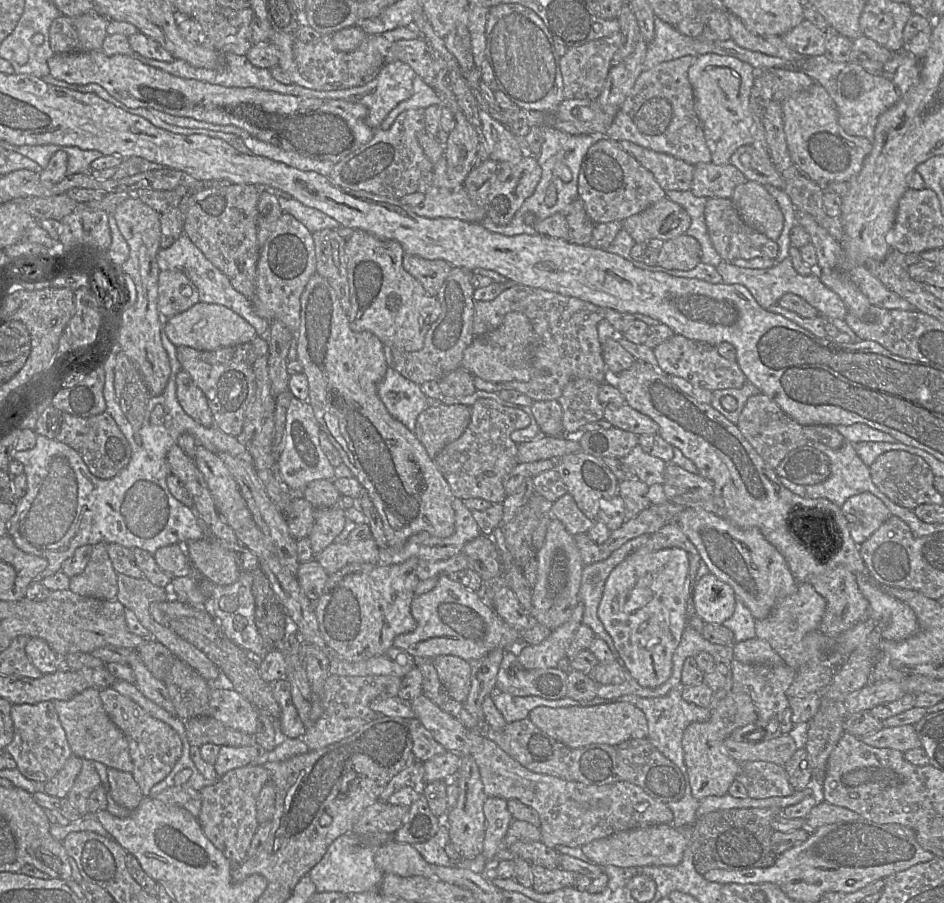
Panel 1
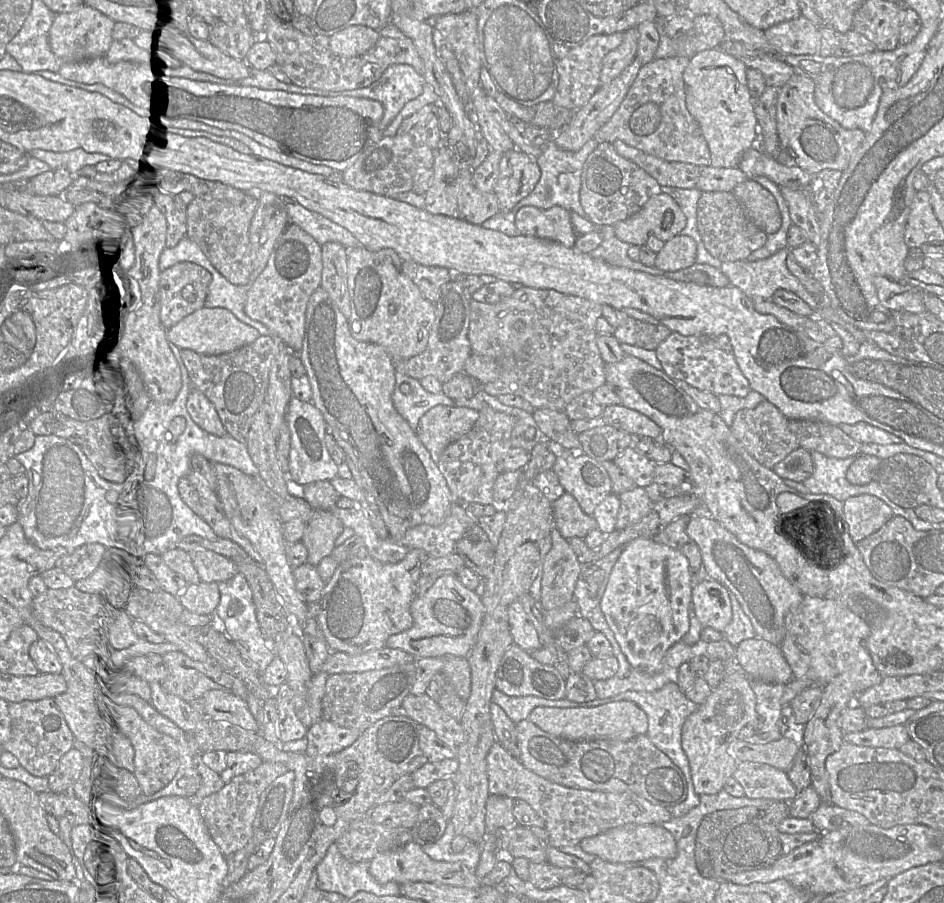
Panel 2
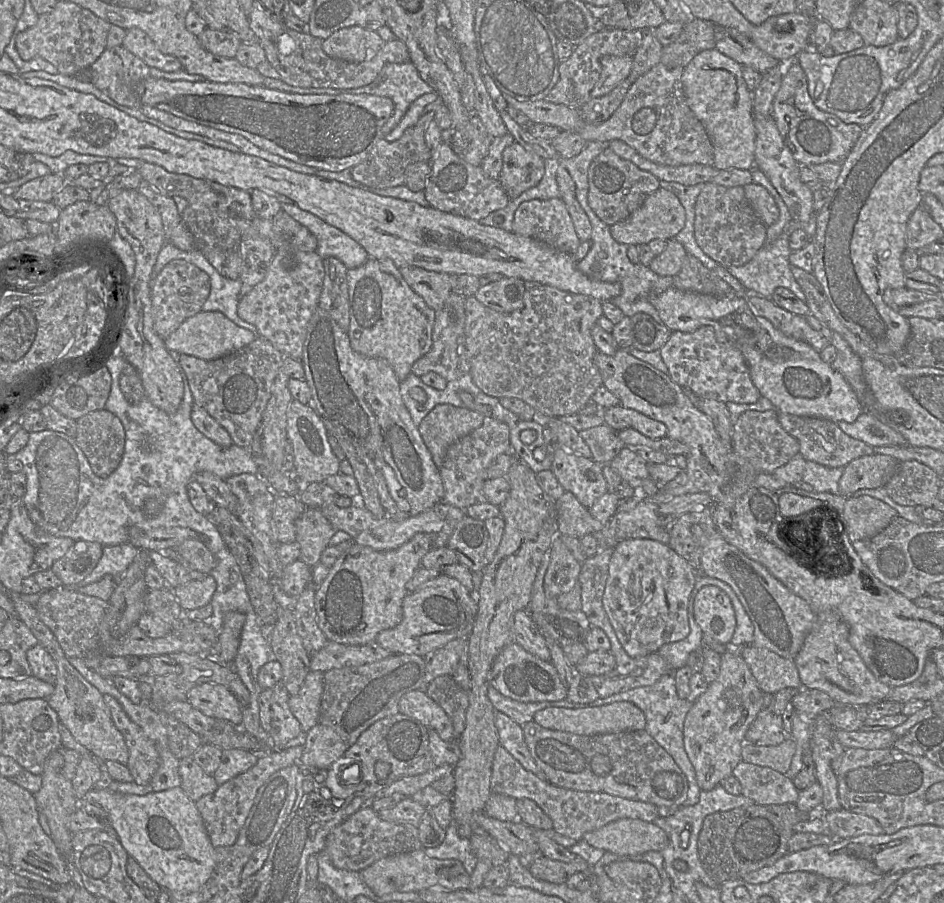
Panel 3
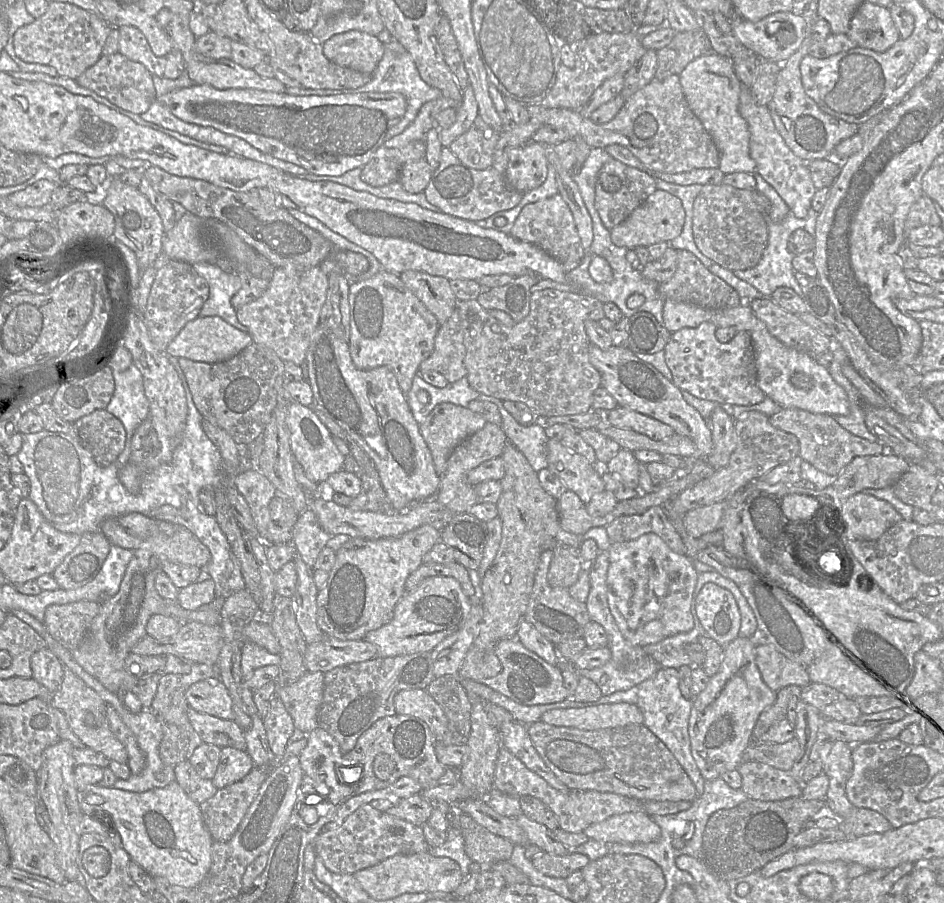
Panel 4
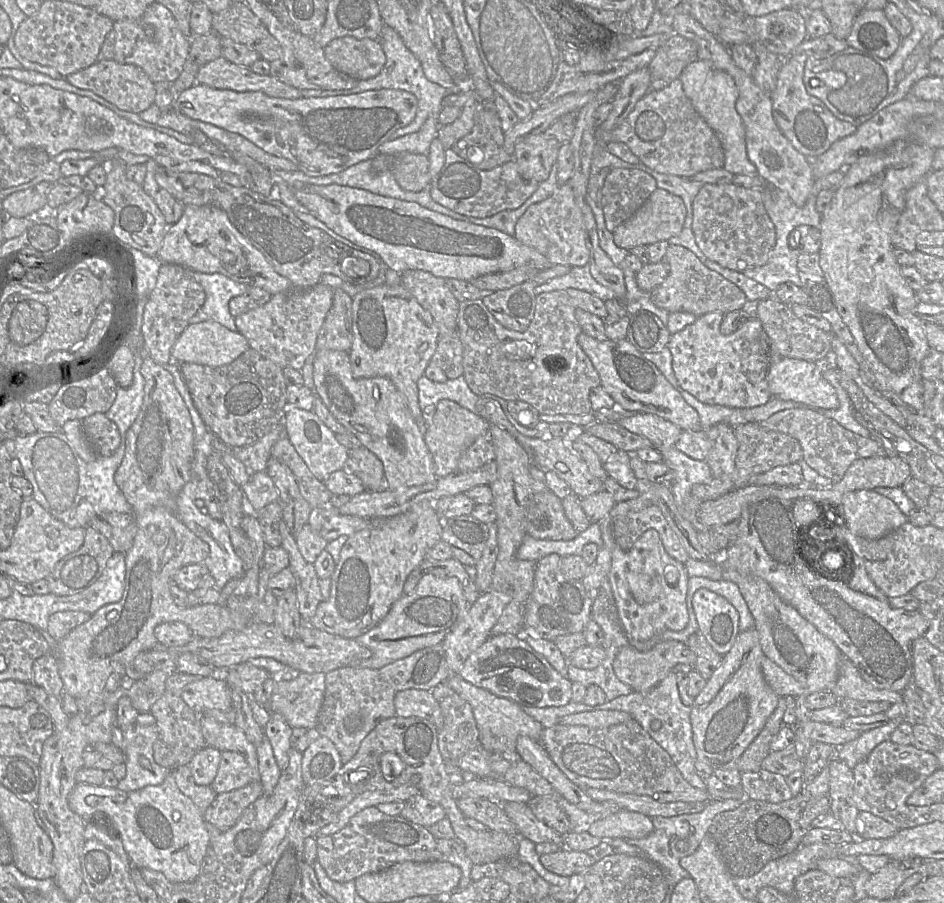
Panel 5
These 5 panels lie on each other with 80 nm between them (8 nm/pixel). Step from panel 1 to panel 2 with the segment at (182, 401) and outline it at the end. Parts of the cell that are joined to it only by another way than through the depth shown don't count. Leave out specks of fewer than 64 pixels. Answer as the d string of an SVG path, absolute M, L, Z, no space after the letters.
M193 387L187 398L186 409L191 419L204 431L219 437L228 435L212 403Z

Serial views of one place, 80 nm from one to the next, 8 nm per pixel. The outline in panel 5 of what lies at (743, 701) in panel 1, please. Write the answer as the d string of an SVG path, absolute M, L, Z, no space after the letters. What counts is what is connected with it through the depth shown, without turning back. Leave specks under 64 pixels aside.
M742 631L732 648L695 697L690 715L698 775L708 778L718 769L737 769L737 761L763 729L776 709L779 696L764 679L761 662L765 654L758 631Z

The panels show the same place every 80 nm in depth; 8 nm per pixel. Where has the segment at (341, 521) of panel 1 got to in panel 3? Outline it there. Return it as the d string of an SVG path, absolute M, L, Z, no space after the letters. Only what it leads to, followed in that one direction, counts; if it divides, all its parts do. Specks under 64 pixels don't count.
M308 508L295 521L295 541L300 546L299 560L312 568L320 561L322 552L336 533L318 508Z

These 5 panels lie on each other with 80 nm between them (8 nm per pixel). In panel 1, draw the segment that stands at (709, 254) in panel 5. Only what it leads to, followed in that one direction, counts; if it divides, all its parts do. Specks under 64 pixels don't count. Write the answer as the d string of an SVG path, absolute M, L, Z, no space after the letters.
M708 198L704 215L712 245L723 261L757 257L774 259L778 255L776 241L769 239L764 234L748 226L741 219L731 199Z

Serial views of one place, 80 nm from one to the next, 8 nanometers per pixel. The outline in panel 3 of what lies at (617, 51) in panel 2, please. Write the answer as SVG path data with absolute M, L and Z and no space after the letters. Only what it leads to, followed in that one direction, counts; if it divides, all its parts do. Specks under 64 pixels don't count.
M605 55L601 58L601 74L590 93L590 98L602 97L611 92L631 71L633 56Z

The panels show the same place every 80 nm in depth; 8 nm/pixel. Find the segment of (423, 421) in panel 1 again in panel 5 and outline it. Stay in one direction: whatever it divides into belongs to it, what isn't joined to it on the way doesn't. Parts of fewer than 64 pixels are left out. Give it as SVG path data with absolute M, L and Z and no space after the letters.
M440 400L431 423L423 427L424 440L433 458L436 477L443 478L456 473L463 453L480 435L488 431L489 426L489 422L477 413L471 412L452 400Z

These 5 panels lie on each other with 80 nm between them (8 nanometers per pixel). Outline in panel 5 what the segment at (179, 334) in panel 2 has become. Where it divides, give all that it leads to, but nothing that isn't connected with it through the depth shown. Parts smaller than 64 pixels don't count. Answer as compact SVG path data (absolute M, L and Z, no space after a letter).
M214 321L189 324L171 350L172 360L209 367L227 365L250 348L247 339Z

